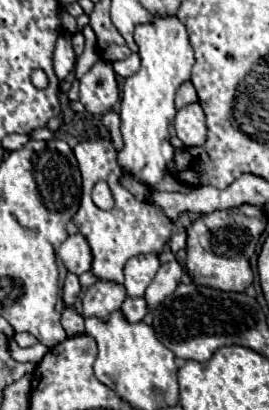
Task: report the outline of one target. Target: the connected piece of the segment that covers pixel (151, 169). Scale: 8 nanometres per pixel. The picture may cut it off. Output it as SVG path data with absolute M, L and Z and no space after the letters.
M175 16L155 18L153 24L141 24L135 28L135 42L139 46L141 70L129 76L123 86L119 110L123 148L117 152L117 162L151 192L190 192L192 187L181 186L171 172L165 172L175 152L171 146L171 138L175 136L175 92L189 80L193 68L193 48L189 46L187 30Z

